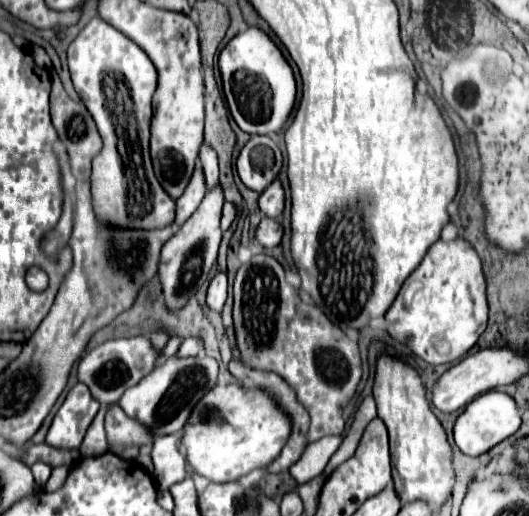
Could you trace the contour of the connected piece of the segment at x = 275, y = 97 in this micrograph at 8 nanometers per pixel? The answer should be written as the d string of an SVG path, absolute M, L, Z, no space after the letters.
M248 27L220 51L218 67L226 103L236 125L250 135L278 133L292 111L296 99L296 81L292 67L286 63L274 41L258 27Z

